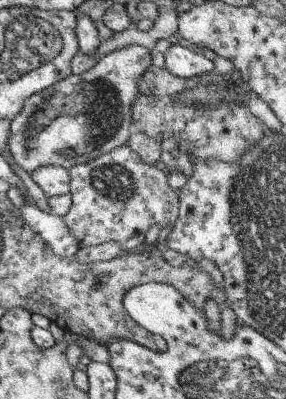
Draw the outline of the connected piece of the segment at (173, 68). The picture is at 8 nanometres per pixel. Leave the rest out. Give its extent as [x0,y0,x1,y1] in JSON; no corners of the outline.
[163,44,213,79]

